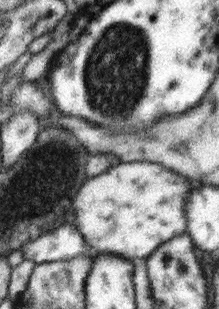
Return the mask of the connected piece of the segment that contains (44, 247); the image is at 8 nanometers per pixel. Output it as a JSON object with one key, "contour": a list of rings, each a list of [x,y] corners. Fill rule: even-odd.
{"contour":[[[76,223],[59,225],[55,231],[45,233],[35,241],[23,245],[21,251],[25,259],[35,260],[37,264],[73,259],[81,255],[95,261],[100,255],[100,252],[86,241]]]}

